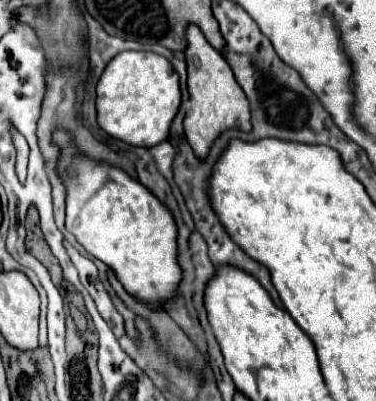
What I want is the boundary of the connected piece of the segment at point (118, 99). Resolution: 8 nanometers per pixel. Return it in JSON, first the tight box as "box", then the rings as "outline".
{"box":[97,52,181,148],"outline":[[[121,52],[105,68],[97,84],[97,122],[113,138],[123,140],[131,146],[151,148],[169,138],[171,122],[181,106],[179,74],[173,70],[171,62],[155,52]]]}

